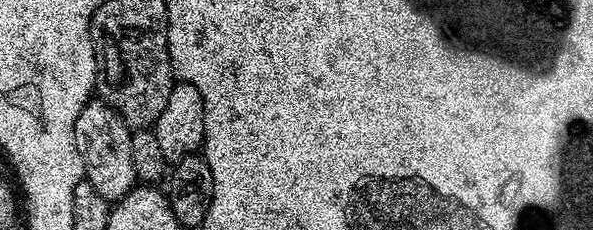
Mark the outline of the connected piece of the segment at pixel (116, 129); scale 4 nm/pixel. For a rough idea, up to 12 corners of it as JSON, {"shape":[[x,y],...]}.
{"shape":[[103,100],[75,119],[84,180],[110,203],[129,181],[133,133]]}

